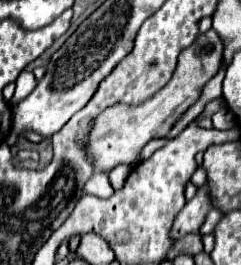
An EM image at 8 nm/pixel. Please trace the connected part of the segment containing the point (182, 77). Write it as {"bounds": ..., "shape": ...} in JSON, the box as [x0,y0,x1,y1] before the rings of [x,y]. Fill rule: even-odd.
{"bounds":[88,29,224,171],"shape":[[[214,29],[198,35],[196,41],[180,53],[178,67],[176,67],[172,79],[152,99],[148,99],[136,107],[112,105],[112,107],[104,109],[96,117],[94,129],[90,131],[90,139],[88,139],[88,153],[94,159],[94,169],[110,171],[118,163],[126,163],[126,165],[134,167],[142,153],[142,147],[150,139],[166,137],[170,133],[170,129],[180,121],[180,117],[200,99],[202,87],[216,75],[216,71],[220,67],[222,49],[224,49],[224,45]]]}

